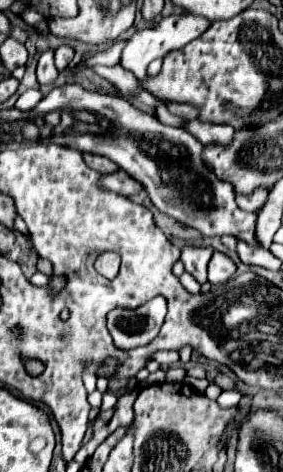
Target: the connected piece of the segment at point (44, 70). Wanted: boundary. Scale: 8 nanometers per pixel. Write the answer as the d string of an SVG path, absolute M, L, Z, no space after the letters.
M45 51L39 59L39 65L37 65L37 79L41 85L47 85L47 83L55 83L55 79L59 77L59 69L55 67L55 61L53 61L53 51Z

